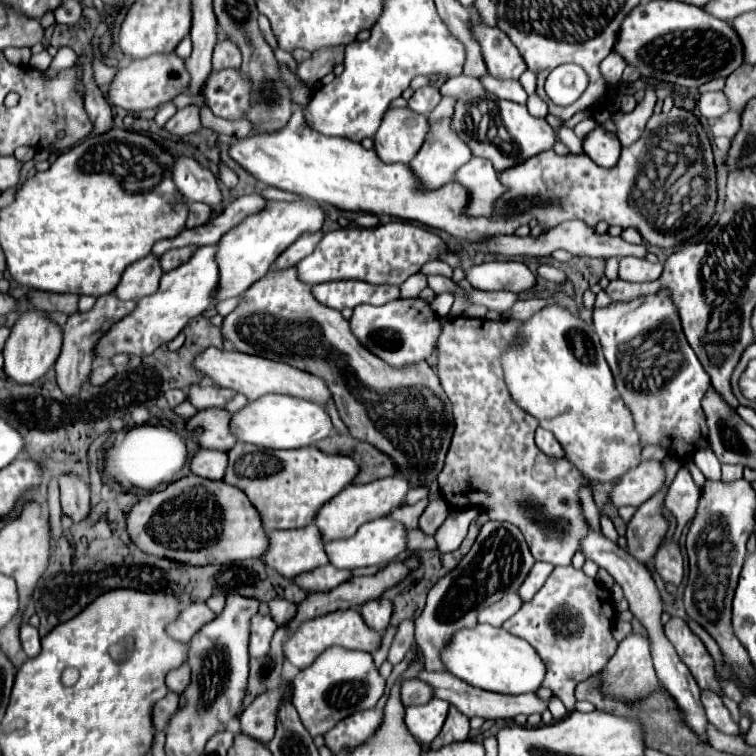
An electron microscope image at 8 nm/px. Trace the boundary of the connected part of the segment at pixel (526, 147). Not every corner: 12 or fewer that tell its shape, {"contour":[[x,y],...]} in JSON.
{"contour":[[473,76],[449,78],[451,130],[497,172],[555,142],[547,120]]}

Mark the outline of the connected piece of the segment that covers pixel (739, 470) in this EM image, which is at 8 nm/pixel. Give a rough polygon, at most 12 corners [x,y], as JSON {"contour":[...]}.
{"contour":[[723,464],[723,482],[743,478],[743,466]]}

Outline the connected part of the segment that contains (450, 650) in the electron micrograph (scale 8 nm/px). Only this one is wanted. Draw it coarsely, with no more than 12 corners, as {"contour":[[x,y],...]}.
{"contour":[[491,624],[457,630],[439,652],[453,676],[489,692],[537,692],[529,642]]}

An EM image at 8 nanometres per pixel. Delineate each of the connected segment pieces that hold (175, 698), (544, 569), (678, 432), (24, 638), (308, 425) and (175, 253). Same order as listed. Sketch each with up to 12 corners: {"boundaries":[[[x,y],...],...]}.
{"boundaries":[[[167,692],[153,704],[151,720],[163,730],[167,718],[179,706],[179,694]],[[535,562],[519,588],[523,602],[545,584],[553,566]],[[667,294],[593,310],[641,446],[709,448],[707,372]],[[23,624],[19,638],[29,658],[41,652],[37,628]],[[267,394],[235,412],[239,440],[271,450],[337,432],[321,404]],[[197,248],[169,250],[161,256],[161,270],[171,272],[191,258]]]}

